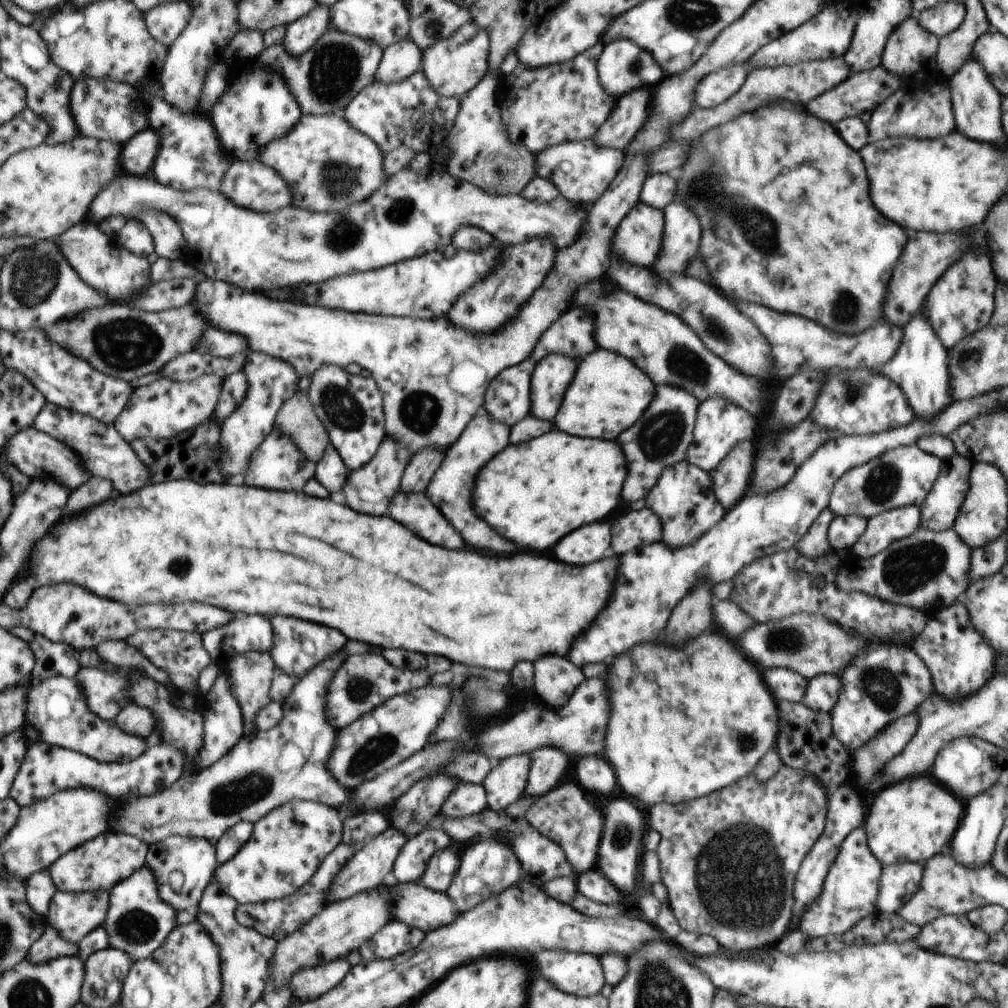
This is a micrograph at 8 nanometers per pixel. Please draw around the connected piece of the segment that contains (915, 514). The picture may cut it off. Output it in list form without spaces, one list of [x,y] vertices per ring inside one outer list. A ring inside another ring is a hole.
[[[908,505],[867,519],[864,534],[849,553],[862,559],[872,558],[895,540],[909,537],[921,524],[921,508]]]

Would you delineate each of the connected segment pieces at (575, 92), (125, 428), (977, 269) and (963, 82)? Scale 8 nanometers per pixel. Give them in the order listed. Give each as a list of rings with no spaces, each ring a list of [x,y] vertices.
[[[598,42],[572,60],[535,69],[520,63],[509,75],[502,74],[497,84],[496,100],[508,140],[522,144],[537,155],[557,144],[594,138],[615,106],[597,75],[597,60],[602,50],[602,44]]]
[[[210,373],[197,378],[195,381],[173,381],[172,379],[156,379],[150,384],[138,387],[132,391],[126,408],[122,409],[119,416],[116,417],[114,426],[119,429],[123,437],[131,444],[133,440],[145,439],[151,437],[152,439],[169,439],[177,434],[192,431],[197,426],[202,426],[210,419],[214,419],[215,408],[219,404],[220,395],[223,392],[223,384],[219,376],[211,375]]]
[[[982,250],[966,252],[960,260],[956,260],[956,264],[952,264],[952,268],[948,268],[948,272],[944,272],[944,276],[940,276],[926,298],[924,316],[946,348],[952,348],[990,322],[994,310],[994,290],[996,278],[992,274],[990,258]]]
[[[969,56],[962,68],[959,68],[945,82],[951,88],[956,130],[964,132],[964,136],[968,136],[972,140],[990,142],[990,144],[1006,144],[1006,136],[1002,132],[1002,124],[1000,124],[1000,114],[1003,112],[1001,104],[1004,98],[986,76],[982,65],[976,58]]]

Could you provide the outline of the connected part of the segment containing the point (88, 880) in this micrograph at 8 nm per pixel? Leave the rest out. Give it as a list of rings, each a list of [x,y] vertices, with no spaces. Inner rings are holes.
[[[108,832],[104,836],[95,836],[94,839],[68,851],[64,856],[60,856],[60,860],[56,859],[47,870],[58,891],[110,892],[130,874],[134,874],[144,867],[147,855],[148,844],[144,844],[142,840]]]

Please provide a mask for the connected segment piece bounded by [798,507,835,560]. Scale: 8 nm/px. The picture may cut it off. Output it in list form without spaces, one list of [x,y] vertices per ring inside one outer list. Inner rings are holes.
[[[828,507],[816,517],[810,530],[798,542],[798,550],[804,556],[816,560],[818,556],[826,555],[828,550],[832,550],[827,539],[827,530],[834,517],[833,512]]]

